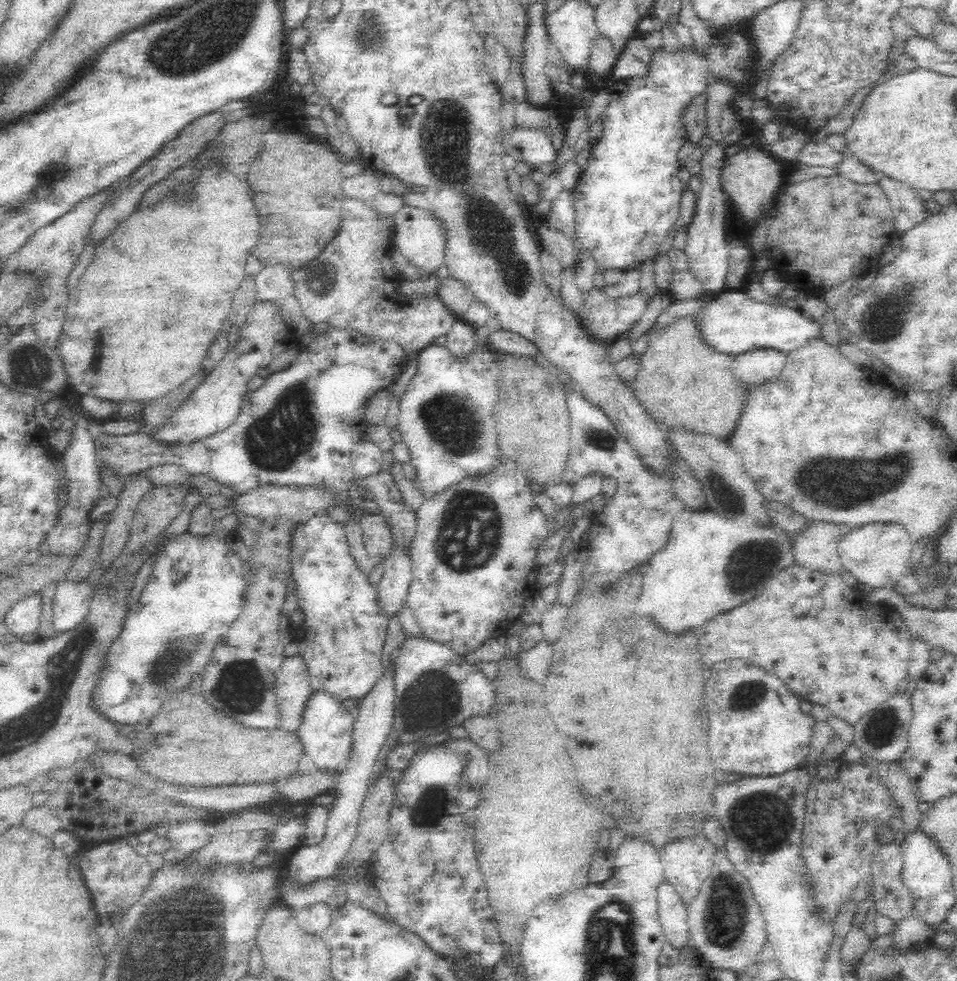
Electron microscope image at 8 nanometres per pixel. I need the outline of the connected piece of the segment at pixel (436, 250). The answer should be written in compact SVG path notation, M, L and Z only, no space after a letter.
M404 205L395 218L393 249L427 276L444 260L444 235L428 211Z

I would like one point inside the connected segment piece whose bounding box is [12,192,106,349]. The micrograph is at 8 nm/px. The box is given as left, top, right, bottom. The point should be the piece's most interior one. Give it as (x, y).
(48, 257)

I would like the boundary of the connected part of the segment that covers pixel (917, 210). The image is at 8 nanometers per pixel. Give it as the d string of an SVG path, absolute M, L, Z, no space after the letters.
M877 174L884 189L892 213L895 235L900 237L906 231L922 224L929 216L925 200L919 190L906 184L894 182L891 178Z

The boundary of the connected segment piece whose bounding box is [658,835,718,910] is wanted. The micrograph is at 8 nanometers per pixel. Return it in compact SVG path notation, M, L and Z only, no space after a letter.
M702 835L694 840L672 842L668 848L659 852L663 878L676 889L686 910L711 874L717 851Z

